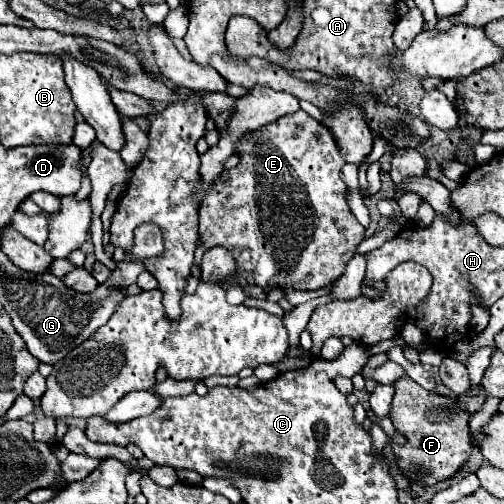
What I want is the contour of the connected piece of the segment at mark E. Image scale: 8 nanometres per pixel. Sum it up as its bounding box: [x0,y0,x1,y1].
[200,110,364,300]

